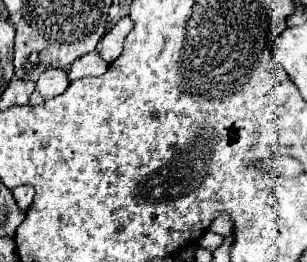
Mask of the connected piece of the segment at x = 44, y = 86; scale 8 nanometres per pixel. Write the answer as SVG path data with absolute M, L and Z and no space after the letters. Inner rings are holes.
M53 68L45 70L37 80L37 86L29 104L41 104L53 96L59 96L67 90L67 86L69 86L69 78L65 70L53 70Z

